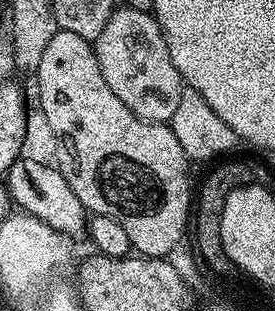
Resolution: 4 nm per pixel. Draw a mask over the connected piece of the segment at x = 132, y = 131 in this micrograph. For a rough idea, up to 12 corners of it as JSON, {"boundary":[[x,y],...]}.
{"boundary":[[57,30],[34,73],[70,189],[144,257],[190,227],[190,160]]}

